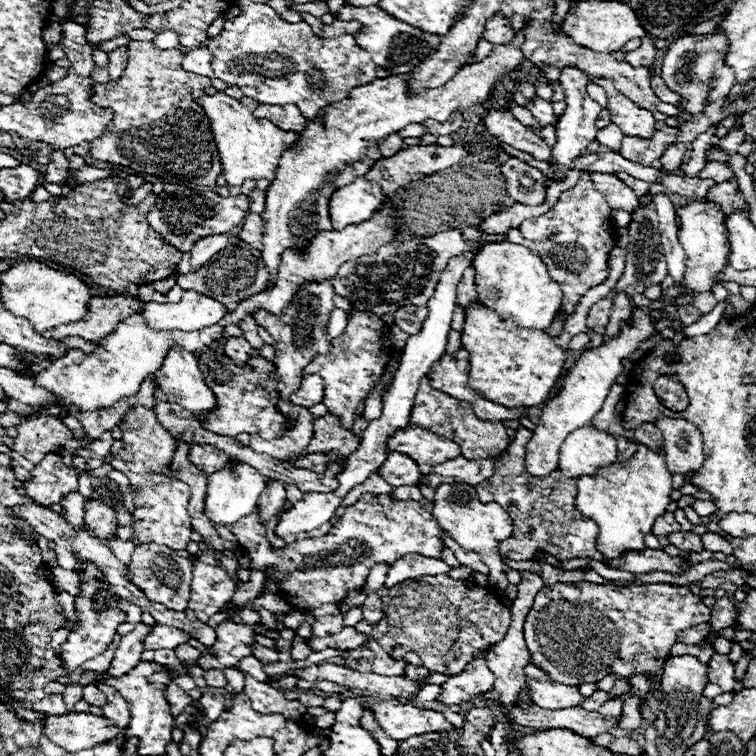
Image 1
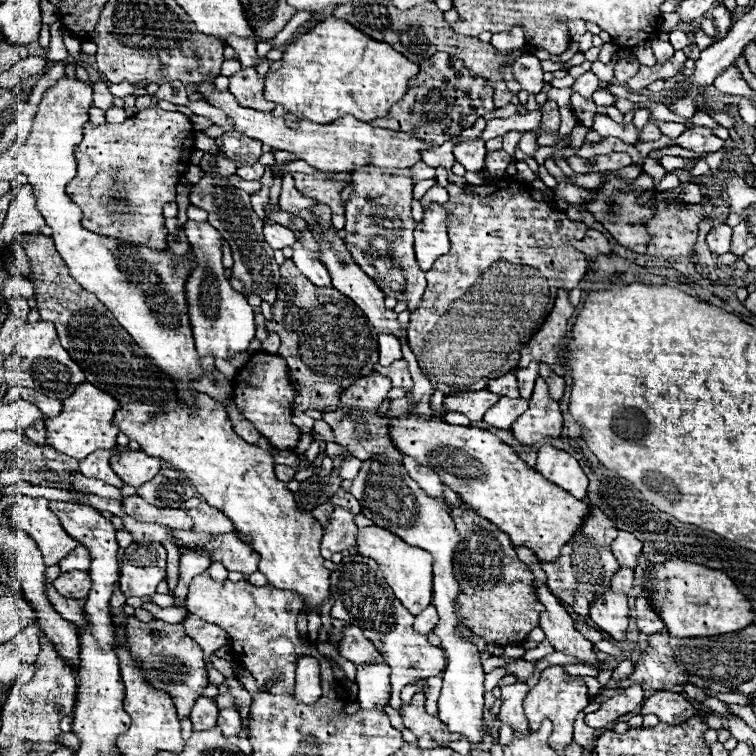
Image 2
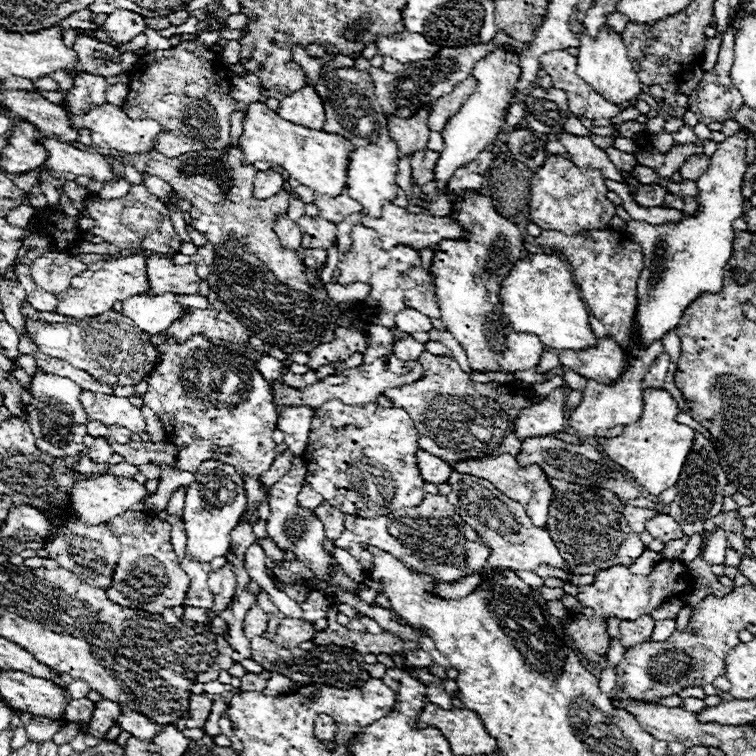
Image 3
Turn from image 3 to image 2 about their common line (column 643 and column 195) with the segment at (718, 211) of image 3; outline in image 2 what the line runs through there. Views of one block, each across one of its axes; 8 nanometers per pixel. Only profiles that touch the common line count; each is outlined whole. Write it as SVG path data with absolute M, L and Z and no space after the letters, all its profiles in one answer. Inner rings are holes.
M188 220L184 224L184 232L190 244L196 248L196 272L192 274L192 280L188 280L188 300L192 300L192 304L188 304L188 314L194 330L198 356L230 360L238 354L244 354L254 340L254 310L246 302L244 294L236 292L224 276L220 250L222 236L216 232L216 228L212 228L208 222Z

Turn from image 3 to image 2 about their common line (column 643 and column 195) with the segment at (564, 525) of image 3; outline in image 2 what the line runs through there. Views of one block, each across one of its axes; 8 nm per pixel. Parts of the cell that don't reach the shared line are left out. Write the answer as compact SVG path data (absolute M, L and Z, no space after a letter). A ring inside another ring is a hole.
M236 532L216 534L206 544L188 544L182 548L194 550L194 552L206 552L212 562L222 562L226 566L226 570L230 570L230 572L252 574L258 570L256 566L258 566L260 556L256 552L252 552L252 548L248 548L248 544L238 540Z

